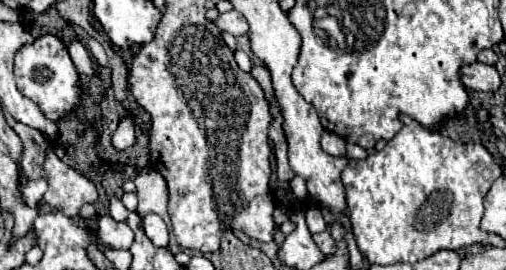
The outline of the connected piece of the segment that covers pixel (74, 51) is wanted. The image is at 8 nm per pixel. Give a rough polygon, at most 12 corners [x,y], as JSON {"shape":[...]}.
{"shape":[[80,39],[66,45],[78,73],[92,75],[92,55]]}

